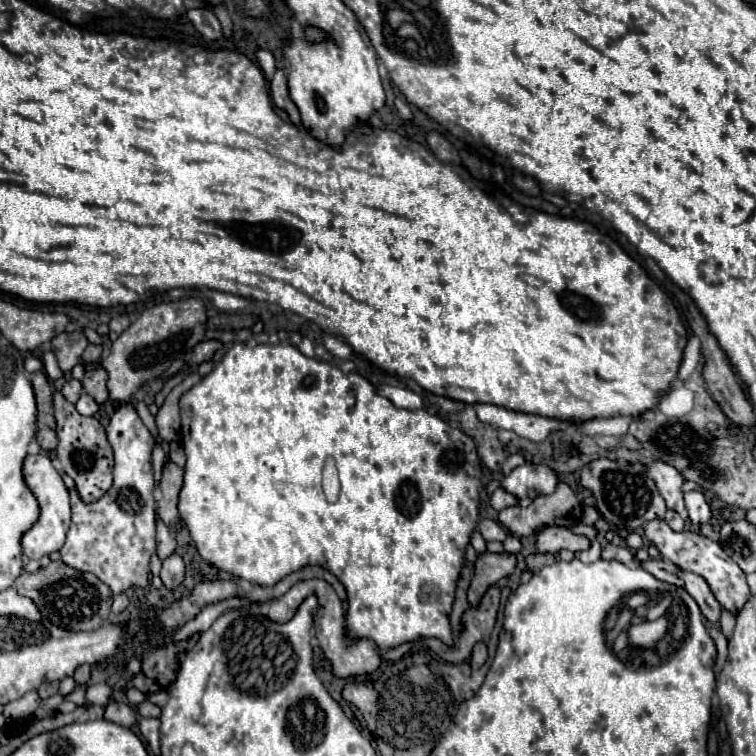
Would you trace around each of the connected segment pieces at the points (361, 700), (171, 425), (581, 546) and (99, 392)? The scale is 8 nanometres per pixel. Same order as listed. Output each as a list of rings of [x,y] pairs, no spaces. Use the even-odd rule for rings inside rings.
[[[360,682],[346,684],[342,696],[360,712],[378,712],[378,692],[372,686],[360,686]]]
[[[196,372],[188,374],[178,386],[174,386],[170,390],[170,394],[164,400],[164,406],[158,410],[158,414],[156,414],[156,426],[158,426],[158,434],[160,434],[160,438],[164,442],[178,440],[178,432],[180,432],[180,408],[178,408],[178,400],[180,400],[180,396],[186,390],[190,390],[198,382],[200,382],[200,376]]]
[[[548,526],[536,536],[536,548],[538,552],[552,552],[552,554],[558,554],[564,548],[578,552],[578,550],[588,550],[590,540],[586,536],[572,534],[568,528]]]
[[[94,368],[94,370],[88,370],[88,372],[84,374],[82,386],[84,386],[84,390],[86,390],[98,404],[104,404],[104,402],[108,400],[106,380],[108,380],[108,374],[106,374],[104,368]]]

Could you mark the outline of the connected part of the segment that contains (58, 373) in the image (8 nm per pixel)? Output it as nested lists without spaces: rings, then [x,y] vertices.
[[[44,348],[44,352],[42,352],[42,360],[44,360],[44,370],[46,370],[46,374],[48,374],[50,378],[62,378],[62,376],[64,376],[62,370],[58,368],[56,356],[52,354],[50,348]]]

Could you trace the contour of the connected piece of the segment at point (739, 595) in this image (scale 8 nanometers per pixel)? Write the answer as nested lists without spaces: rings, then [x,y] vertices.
[[[650,520],[646,524],[646,530],[644,530],[646,538],[660,550],[660,554],[668,560],[672,560],[676,566],[680,566],[682,570],[686,572],[694,572],[694,574],[700,574],[712,594],[716,596],[716,600],[722,604],[722,608],[730,610],[732,614],[738,614],[742,610],[742,606],[746,604],[746,600],[750,598],[750,588],[746,584],[746,574],[740,570],[740,566],[722,550],[720,544],[712,542],[710,538],[706,536],[700,536],[696,532],[674,532],[664,520]]]

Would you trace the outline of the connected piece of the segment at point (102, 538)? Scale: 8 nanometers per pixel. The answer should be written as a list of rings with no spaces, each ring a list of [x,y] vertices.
[[[122,404],[114,412],[106,432],[108,442],[114,448],[114,484],[96,504],[84,504],[76,490],[70,492],[72,526],[60,556],[64,564],[98,576],[104,584],[110,586],[114,594],[120,594],[134,586],[144,588],[148,584],[148,564],[150,556],[156,552],[156,510],[152,496],[154,472],[150,464],[154,438],[142,424],[132,404]]]

